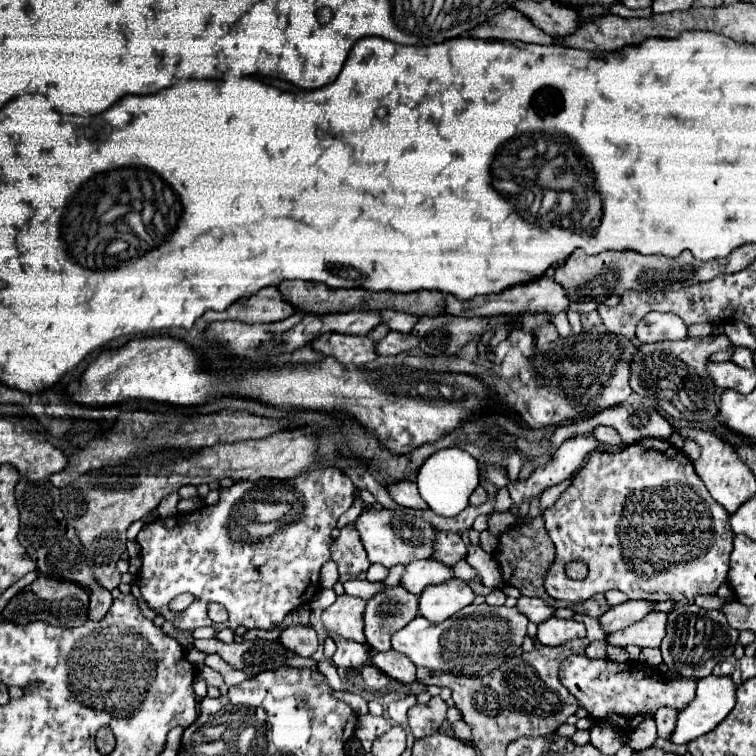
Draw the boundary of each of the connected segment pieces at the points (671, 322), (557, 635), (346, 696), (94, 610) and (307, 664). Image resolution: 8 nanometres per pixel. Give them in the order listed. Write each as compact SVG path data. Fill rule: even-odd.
M650 312L642 318L636 328L640 342L662 342L662 340L684 340L688 326L676 314Z
M550 618L538 624L538 642L544 646L558 646L558 644L564 644L566 640L584 638L584 636L586 636L586 628L578 620Z
M334 692L334 696L336 696L336 698L340 698L340 700L344 700L346 704L350 704L350 706L352 706L352 710L354 710L356 714L360 714L360 716L368 712L366 700L364 700L362 696L358 696L358 694L352 694L352 692Z
M98 588L96 592L90 592L90 620L102 620L112 606L112 594L106 588Z
M289 655L285 661L285 665L297 668L312 668L312 670L316 670L316 662L314 662L312 658L304 658L296 655Z

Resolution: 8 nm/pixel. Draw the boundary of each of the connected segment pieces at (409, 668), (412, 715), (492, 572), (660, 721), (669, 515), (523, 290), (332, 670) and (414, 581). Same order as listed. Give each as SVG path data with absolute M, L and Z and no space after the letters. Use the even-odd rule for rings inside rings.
M392 650L378 652L374 656L372 664L376 668L380 668L386 676L390 676L390 678L402 682L402 684L412 684L414 682L416 666L410 664L410 660L406 656L402 656L400 652L392 652Z
M436 696L428 704L416 704L408 710L408 726L414 738L432 736L446 718L446 702Z
M472 544L468 546L468 556L466 560L472 564L472 568L482 576L484 586L488 588L502 588L502 574L498 572L498 564L494 564L494 558L490 554L486 554L480 546Z
M660 708L654 716L656 720L656 726L658 726L658 736L664 738L664 740L670 740L674 728L676 728L676 718L678 718L678 712L674 712L672 708Z
M640 440L616 454L604 454L604 452L594 452L578 470L572 486L556 500L556 504L548 510L544 510L544 518L546 518L546 530L552 538L552 542L556 544L556 558L548 568L548 574L544 578L544 590L548 592L550 598L554 600L570 600L570 602L584 602L588 598L592 598L598 592L606 592L606 590L620 590L626 592L632 600L652 600L652 602L680 602L680 600L694 600L696 596L710 596L716 594L716 590L720 588L720 584L726 580L728 570L730 570L730 552L732 552L732 540L734 540L734 532L730 530L730 516L728 512L710 496L710 492L706 490L706 486L702 484L702 480L698 480L692 462L672 446L672 456L668 458L664 452L666 444L664 440ZM572 560L584 560L590 568L588 572L588 580L584 582L576 582L572 578L568 578L564 574L564 566Z
M542 276L540 280L534 280L526 286L514 286L508 292L500 292L500 294L488 294L488 296L476 296L476 300L468 300L468 302L460 302L454 296L446 296L444 300L444 312L452 314L452 316L464 316L464 318L474 318L474 316L498 316L498 314L518 314L522 310L530 310L530 312L550 312L552 316L558 312L564 312L568 308L568 298L566 292L562 292L562 288L558 288L558 284L554 282L552 276Z
M329 661L318 662L318 669L322 672L328 682L329 686L337 691L344 691L344 687L341 684L341 679L338 675L336 666Z
M434 558L430 560L418 560L418 562L410 562L404 568L402 580L400 584L414 596L420 596L424 592L424 588L432 586L432 584L440 584L448 578L452 578L454 572L452 568L446 568L444 564L438 564Z

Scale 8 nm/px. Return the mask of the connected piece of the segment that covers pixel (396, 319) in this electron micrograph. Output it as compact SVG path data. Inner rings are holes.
M380 312L380 316L384 318L384 324L388 324L390 330L400 330L400 332L410 332L414 328L414 324L418 322L418 316L412 314L404 314L404 312Z

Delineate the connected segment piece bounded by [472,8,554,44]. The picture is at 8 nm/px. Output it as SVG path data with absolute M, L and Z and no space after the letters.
M508 8L494 16L492 20L480 24L472 30L472 36L486 38L486 40L520 40L520 42L534 42L534 44L552 44L554 38L542 32L538 26L530 22L522 12L516 8Z

